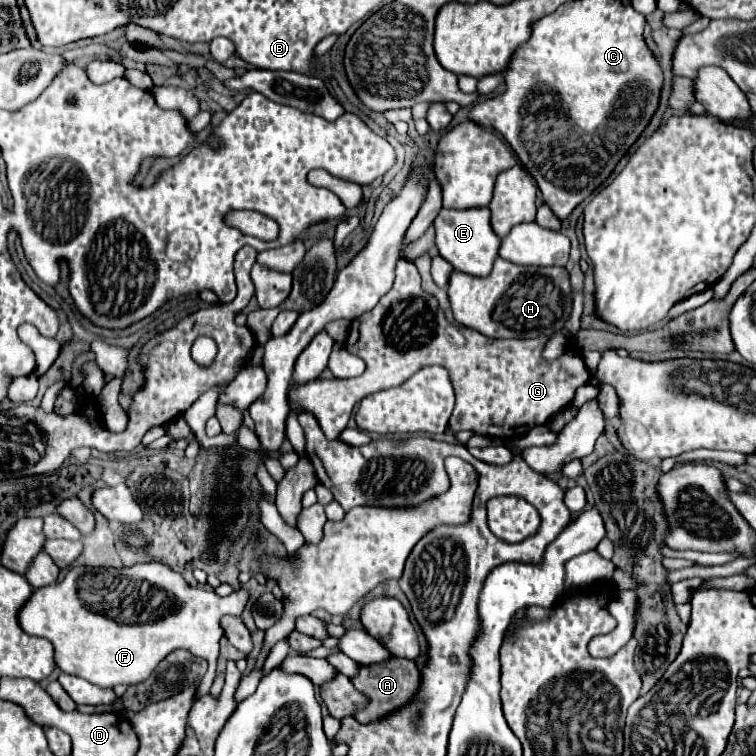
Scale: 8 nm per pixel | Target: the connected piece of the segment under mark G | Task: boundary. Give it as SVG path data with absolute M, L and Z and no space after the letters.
M399 259L395 267L395 281L393 287L381 297L381 301L369 311L363 313L357 319L357 335L355 339L349 339L345 343L349 353L355 353L365 361L365 373L355 379L315 379L309 381L309 385L297 385L297 389L289 389L289 407L291 411L305 411L315 415L319 427L323 429L327 439L337 439L339 433L347 427L347 421L351 417L351 411L355 403L359 403L363 397L397 387L403 381L407 381L413 373L427 365L443 365L449 371L451 383L455 387L457 403L453 409L453 415L449 419L449 425L453 431L475 431L477 435L485 437L499 437L499 439L511 439L521 437L529 429L537 425L545 425L551 415L567 407L577 391L577 387L589 383L589 371L585 371L585 361L579 349L567 349L557 357L557 361L545 361L541 359L541 353L549 341L549 337L537 337L537 339L489 339L469 327L461 327L455 323L449 323L445 319L443 309L439 307L437 299L421 289L421 277L417 273L417 267L407 261Z

